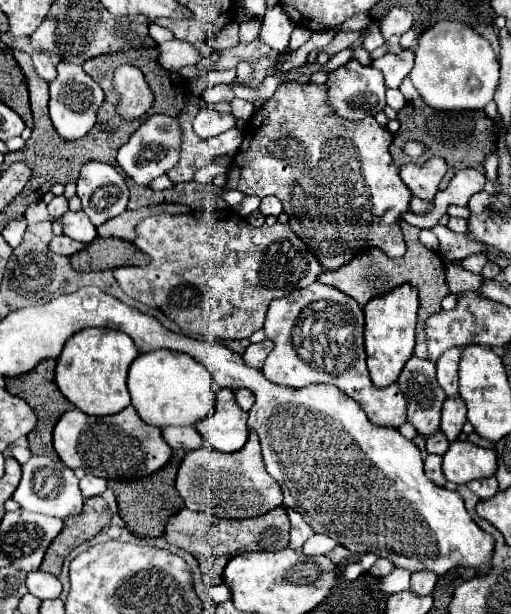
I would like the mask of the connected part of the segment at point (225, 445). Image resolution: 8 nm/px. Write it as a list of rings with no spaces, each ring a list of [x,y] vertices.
[[[220,389],[216,393],[216,405],[212,413],[196,423],[196,429],[208,445],[222,453],[240,451],[248,439],[248,413],[242,411],[234,399],[232,389]]]

